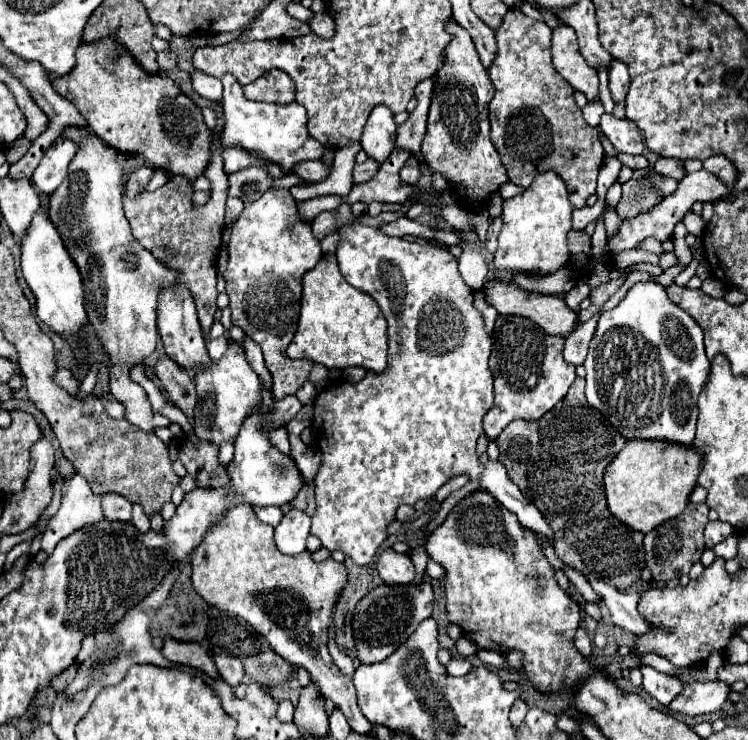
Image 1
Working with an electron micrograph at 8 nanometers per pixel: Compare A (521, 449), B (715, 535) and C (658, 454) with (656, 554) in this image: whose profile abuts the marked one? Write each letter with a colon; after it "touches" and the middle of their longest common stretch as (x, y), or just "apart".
A: touches (643, 551)
B: touches (703, 534)
C: touches (668, 519)

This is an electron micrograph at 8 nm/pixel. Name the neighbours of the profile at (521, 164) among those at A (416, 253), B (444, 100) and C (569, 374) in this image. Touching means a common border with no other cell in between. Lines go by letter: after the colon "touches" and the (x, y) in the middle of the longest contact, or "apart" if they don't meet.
A: apart
B: touches (490, 127)
C: apart

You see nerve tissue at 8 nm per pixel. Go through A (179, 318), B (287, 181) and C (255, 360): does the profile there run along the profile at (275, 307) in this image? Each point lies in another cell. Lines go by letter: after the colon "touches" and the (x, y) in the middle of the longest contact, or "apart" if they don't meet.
A: apart
B: touches (280, 187)
C: touches (262, 358)

